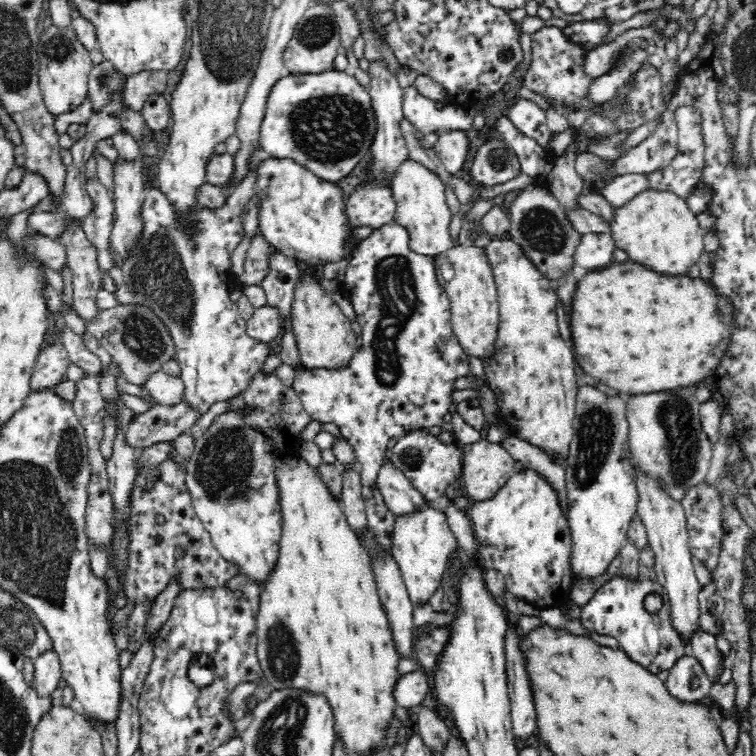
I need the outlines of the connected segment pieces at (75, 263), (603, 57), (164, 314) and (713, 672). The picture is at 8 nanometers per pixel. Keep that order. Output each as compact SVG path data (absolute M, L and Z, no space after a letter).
M70 217L63 222L63 229L57 234L58 240L66 249L67 265L73 274L73 309L82 321L96 322L101 314L97 294L102 288L103 275L98 269L96 248L88 241L82 228L82 221L78 217Z
M652 26L630 28L624 31L615 40L599 45L591 51L587 51L584 71L594 79L607 73L611 70L612 58L614 58L628 42L633 42L633 40L637 38L645 40L652 38L658 50L664 49L667 43L666 37L658 33L657 28L652 28Z
M256 139L255 142L257 143L247 156L247 169L228 194L224 206L218 210L207 208L194 210L196 237L183 234L173 226L175 216L173 216L172 206L156 186L148 188L146 202L142 208L142 219L144 219L142 240L132 259L124 261L121 266L124 283L114 292L119 304L148 306L166 323L176 345L175 358L182 370L180 378L185 385L183 400L198 407L202 414L205 414L214 403L230 400L244 393L244 390L250 389L255 377L263 371L266 358L273 351L269 342L260 341L248 335L247 321L240 316L237 305L229 297L237 283L237 278L231 270L231 258L234 249L244 237L242 214L244 214L246 204L250 202L250 198L255 195L256 188L258 188L260 164L273 157L262 148L259 139Z
M698 628L691 632L687 640L689 653L700 659L700 663L706 669L712 683L718 682L718 678L724 670L724 658L721 657L717 647L717 637Z

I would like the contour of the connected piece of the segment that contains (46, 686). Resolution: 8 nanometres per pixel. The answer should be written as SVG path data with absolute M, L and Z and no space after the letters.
M54 650L46 652L32 660L34 665L34 678L32 678L32 688L43 701L58 688L58 681L61 678L61 666L59 657Z

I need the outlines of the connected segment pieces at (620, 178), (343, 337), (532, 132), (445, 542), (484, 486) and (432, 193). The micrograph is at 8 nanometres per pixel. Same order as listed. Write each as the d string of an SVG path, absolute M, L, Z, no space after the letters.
M624 173L609 179L600 194L618 208L644 189L648 189L648 173Z
M300 274L291 305L291 322L300 349L300 366L338 371L350 366L350 360L359 348L356 346L357 336L350 320L340 311L338 305L334 305L334 301L327 298L327 294L312 275Z
M517 98L512 102L512 108L504 112L504 116L508 117L520 132L536 139L543 148L551 140L551 130L546 125L544 110L532 100Z
M426 506L414 513L397 518L391 555L402 571L409 597L416 607L429 604L432 596L438 592L448 568L448 560L454 552L458 552L460 543L447 524L444 512Z
M487 441L470 444L463 452L462 489L474 502L486 501L508 482L515 458L501 445Z
M406 160L398 166L392 180L392 194L396 199L395 223L407 230L410 251L422 257L435 260L440 254L459 246L459 242L450 236L450 218L444 194L445 186L440 176L419 162Z

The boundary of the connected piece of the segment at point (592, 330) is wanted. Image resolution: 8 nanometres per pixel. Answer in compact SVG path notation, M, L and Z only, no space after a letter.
M632 260L616 262L608 269L590 272L578 284L572 318L576 360L590 376L604 380L624 397L696 386L722 364L732 344L736 312L730 296L718 293L711 280L656 272Z

